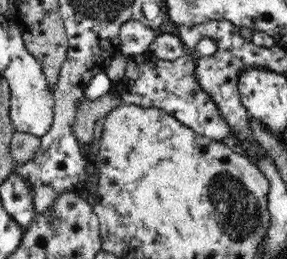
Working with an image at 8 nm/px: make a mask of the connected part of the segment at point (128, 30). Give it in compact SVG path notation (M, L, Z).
M129 20L120 28L120 52L130 58L132 55L152 50L153 39L159 32L138 20Z

